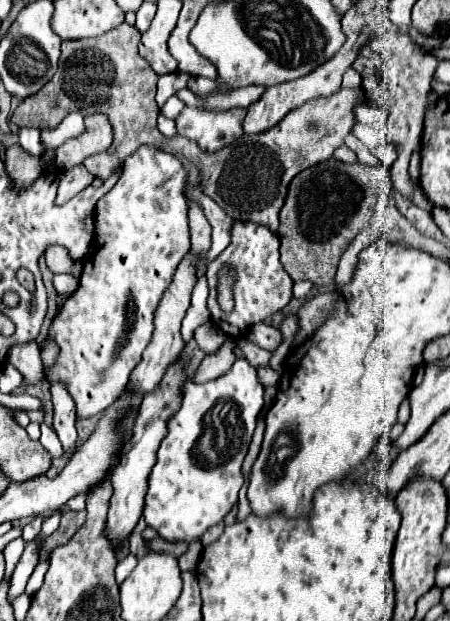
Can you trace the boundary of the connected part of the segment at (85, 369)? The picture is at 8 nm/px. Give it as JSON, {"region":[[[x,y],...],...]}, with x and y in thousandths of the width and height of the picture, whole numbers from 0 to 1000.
{"region":[[[316,233],[298,250],[276,259],[262,295],[213,330],[213,378],[200,404],[187,414],[187,433],[178,443],[178,462],[147,481],[120,510],[107,543],[89,552],[89,562],[107,549],[129,556],[129,575],[120,588],[102,591],[102,610],[111,617],[142,617],[169,649],[173,675],[204,671],[240,659],[276,630],[289,597],[307,588],[316,565],[338,549],[342,501],[360,481],[360,472],[382,452],[387,433],[404,414],[422,404],[418,372],[418,327],[404,314],[413,295],[413,275],[404,262],[364,246],[351,237]]]}

